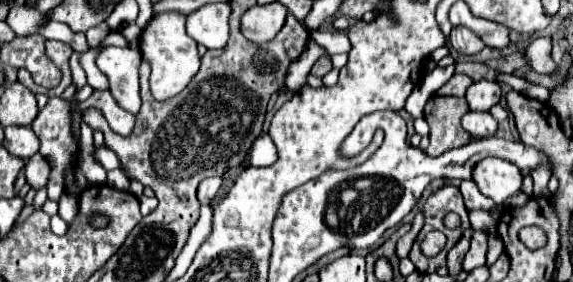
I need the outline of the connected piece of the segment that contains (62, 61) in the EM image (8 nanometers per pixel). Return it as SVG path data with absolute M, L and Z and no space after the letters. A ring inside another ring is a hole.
M47 41L45 43L45 51L47 57L53 59L53 63L59 67L61 71L61 83L55 89L43 89L43 87L35 87L35 81L19 81L23 83L27 89L31 89L33 93L45 93L45 95L61 95L63 89L67 89L71 85L71 73L69 73L69 57L71 57L71 47L67 47L67 43L59 43L59 41Z

